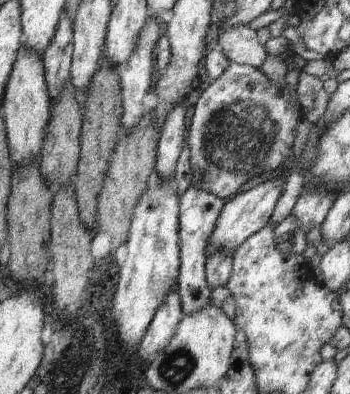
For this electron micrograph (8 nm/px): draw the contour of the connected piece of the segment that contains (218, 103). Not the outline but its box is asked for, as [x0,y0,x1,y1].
[187,63,303,200]

